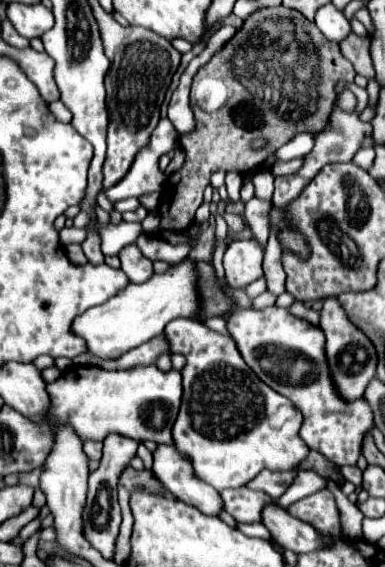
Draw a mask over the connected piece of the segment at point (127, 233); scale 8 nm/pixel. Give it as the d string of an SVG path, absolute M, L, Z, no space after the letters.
M120 222L118 226L110 224L106 228L102 228L100 224L96 224L100 234L102 234L102 252L106 256L118 254L128 242L136 242L136 238L142 234L140 224L128 224L128 222Z

